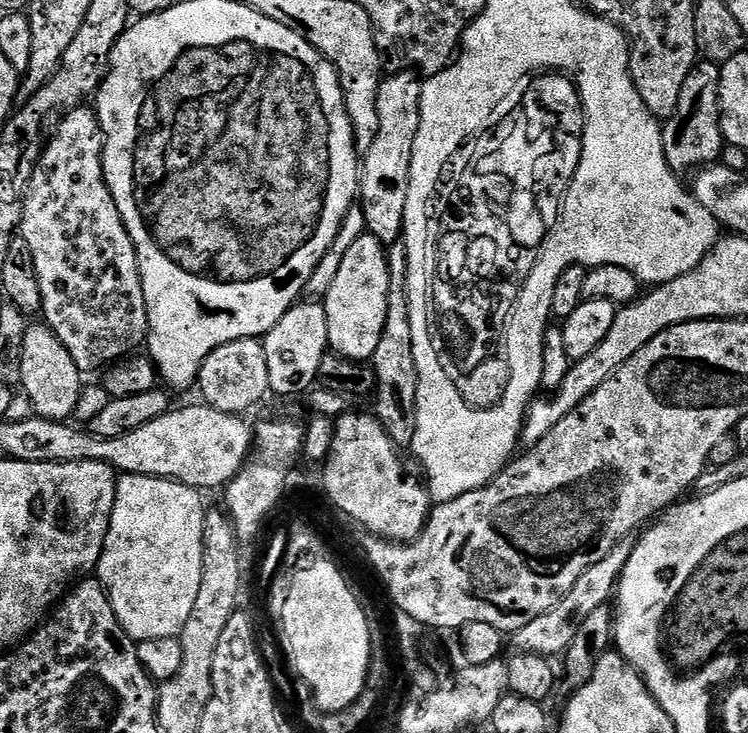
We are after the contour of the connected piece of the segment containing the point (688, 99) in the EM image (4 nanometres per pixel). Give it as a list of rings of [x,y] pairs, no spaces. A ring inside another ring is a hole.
[[[698,62],[686,74],[686,82],[682,85],[682,94],[678,97],[678,110],[663,125],[664,130],[664,149],[666,150],[666,162],[673,170],[680,168],[699,169],[717,163],[721,152],[726,145],[722,126],[720,125],[720,65],[711,62]]]

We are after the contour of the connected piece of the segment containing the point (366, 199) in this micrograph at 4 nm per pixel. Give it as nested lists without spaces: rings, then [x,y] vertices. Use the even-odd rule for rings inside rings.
[[[396,70],[393,76],[385,75],[378,90],[378,138],[374,138],[374,146],[363,153],[360,170],[359,203],[364,209],[367,235],[378,238],[385,246],[391,246],[404,235],[404,215],[406,214],[406,194],[410,194],[410,158],[414,154],[414,138],[418,134],[420,107],[422,106],[421,77],[412,70]]]

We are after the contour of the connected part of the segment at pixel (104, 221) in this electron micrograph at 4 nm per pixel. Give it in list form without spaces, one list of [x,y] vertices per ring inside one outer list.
[[[81,106],[78,108],[73,108],[70,112],[65,112],[62,119],[57,123],[54,131],[48,137],[48,143],[44,145],[44,153],[40,155],[40,160],[36,163],[36,169],[34,170],[34,174],[32,175],[32,181],[30,182],[30,186],[28,187],[28,196],[24,200],[24,213],[22,214],[22,218],[20,219],[20,226],[18,229],[18,234],[21,236],[26,243],[30,246],[30,250],[34,250],[34,270],[38,270],[38,286],[42,290],[42,316],[46,321],[49,328],[54,330],[54,334],[60,341],[62,342],[62,346],[66,346],[66,350],[70,350],[70,358],[74,358],[74,362],[77,366],[80,367],[81,373],[88,374],[88,371],[91,368],[100,368],[103,369],[105,366],[111,366],[116,363],[118,360],[123,360],[135,353],[137,351],[136,348],[145,343],[148,338],[148,307],[146,306],[146,298],[144,297],[144,291],[142,290],[142,278],[140,277],[140,267],[138,266],[138,262],[136,261],[136,247],[134,246],[134,242],[130,238],[130,234],[126,230],[126,226],[122,222],[122,214],[118,214],[118,206],[114,202],[114,198],[110,194],[110,190],[108,189],[108,183],[106,182],[106,178],[104,177],[104,132],[100,129],[100,120],[96,116],[95,111],[91,107]]]

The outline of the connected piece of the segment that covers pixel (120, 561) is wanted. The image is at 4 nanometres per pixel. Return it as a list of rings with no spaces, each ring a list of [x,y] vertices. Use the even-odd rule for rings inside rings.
[[[121,475],[116,481],[116,497],[114,498],[114,510],[110,514],[110,526],[106,534],[104,549],[100,555],[100,561],[96,564],[95,575],[98,577],[102,587],[108,591],[110,606],[114,606],[114,614],[126,630],[126,634],[131,640],[137,642],[149,640],[150,638],[170,638],[171,636],[179,637],[180,631],[188,624],[188,619],[193,619],[200,602],[200,587],[202,586],[202,570],[204,569],[204,517],[206,507],[204,500],[197,489],[180,484],[176,480],[163,480],[157,476],[129,476]]]

